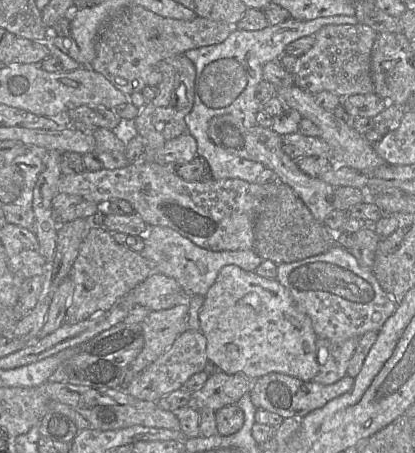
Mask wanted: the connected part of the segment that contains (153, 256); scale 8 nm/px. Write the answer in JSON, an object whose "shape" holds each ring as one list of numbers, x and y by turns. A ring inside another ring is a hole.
{"shape":[[151,226,144,239,145,246,140,254,146,259,152,268,152,272,174,278,187,298,193,295,205,297,224,266,236,265,245,271,255,272,263,261,254,249,236,251,207,250,197,246,177,231,165,226]]}

